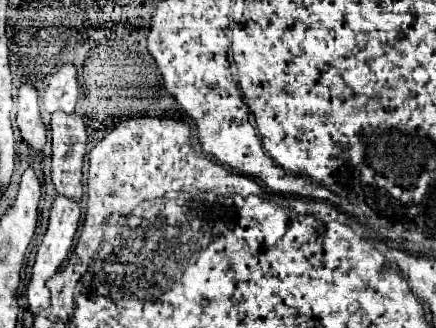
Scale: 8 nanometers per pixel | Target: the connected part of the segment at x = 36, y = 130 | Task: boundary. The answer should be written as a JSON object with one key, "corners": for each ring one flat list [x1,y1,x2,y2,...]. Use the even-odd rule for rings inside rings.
{"corners":[[24,82,18,90,16,98,16,124,20,136,36,154,46,144,46,126,40,118,38,110,38,92,32,83]]}

